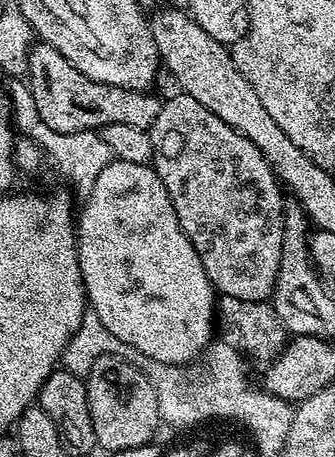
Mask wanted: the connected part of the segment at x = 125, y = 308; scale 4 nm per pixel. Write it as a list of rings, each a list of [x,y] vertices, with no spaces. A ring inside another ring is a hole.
[[[113,159],[95,180],[94,189],[89,197],[82,201],[82,207],[84,210],[81,213],[79,210],[76,225],[76,250],[84,280],[86,301],[91,312],[96,313],[98,319],[102,319],[102,327],[106,327],[106,331],[110,331],[110,335],[118,335],[118,339],[122,339],[122,343],[142,351],[144,358],[149,357],[158,359],[162,363],[183,366],[195,362],[213,340],[218,294],[212,287],[212,280],[208,278],[202,267],[202,259],[198,259],[198,251],[194,251],[194,243],[190,243],[190,239],[182,231],[182,227],[178,223],[178,215],[174,211],[174,203],[170,203],[170,195],[166,195],[166,187],[162,187],[162,179],[158,179],[156,170],[151,165],[126,163]]]

